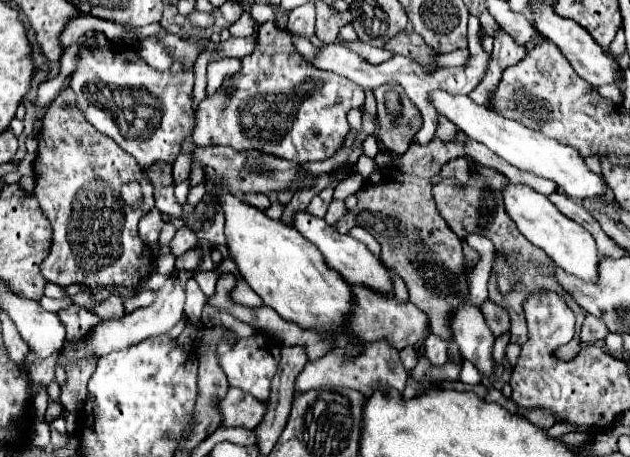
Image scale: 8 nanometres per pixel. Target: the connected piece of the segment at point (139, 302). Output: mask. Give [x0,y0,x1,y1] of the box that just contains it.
[118,290,156,313]

